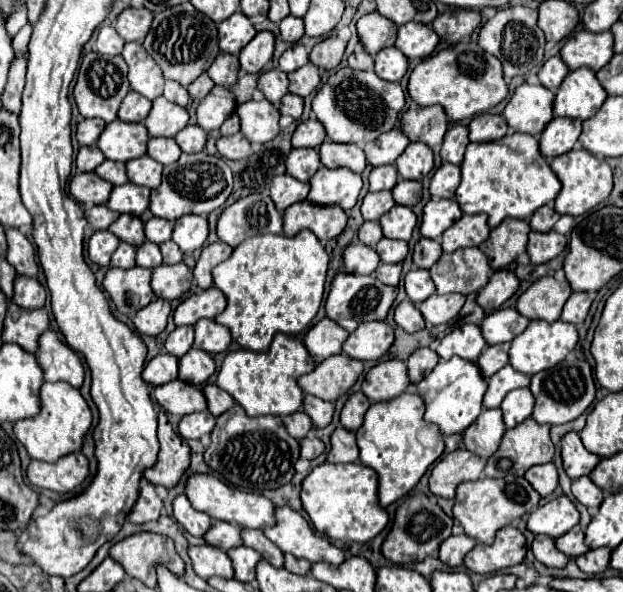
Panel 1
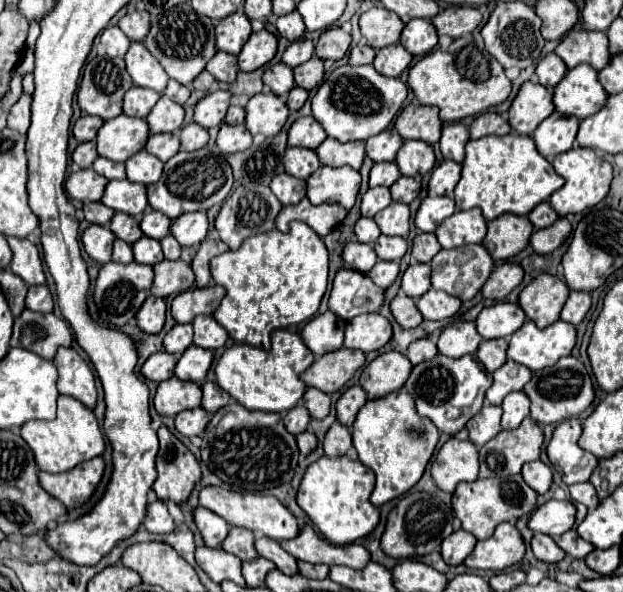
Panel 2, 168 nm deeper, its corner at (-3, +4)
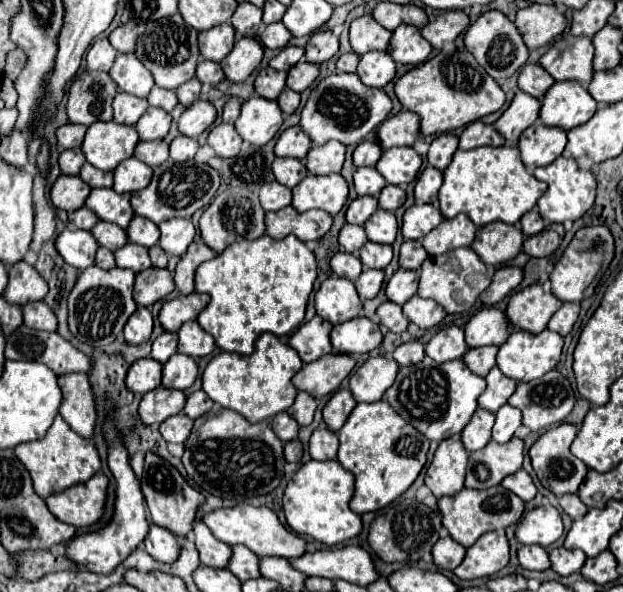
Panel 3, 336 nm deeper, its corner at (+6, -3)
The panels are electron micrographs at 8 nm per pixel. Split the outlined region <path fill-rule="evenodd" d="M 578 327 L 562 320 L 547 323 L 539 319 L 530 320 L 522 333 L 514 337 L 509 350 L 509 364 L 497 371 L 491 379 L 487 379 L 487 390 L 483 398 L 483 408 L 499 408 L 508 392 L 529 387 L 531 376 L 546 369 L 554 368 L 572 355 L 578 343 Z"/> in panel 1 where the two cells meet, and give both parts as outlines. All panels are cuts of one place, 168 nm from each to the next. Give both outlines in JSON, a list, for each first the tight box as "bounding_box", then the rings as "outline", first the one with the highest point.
[{"bounding_box":[509,319,578,376],"outline":[[[539,319],[530,320],[522,333],[514,337],[509,350],[509,365],[512,365],[519,373],[534,376],[535,373],[554,368],[560,362],[568,359],[568,353],[572,355],[578,343],[578,327],[573,323],[565,323],[562,320],[547,323]]]},{"bounding_box":[483,365,531,408],"outline":[[[505,365],[491,379],[487,379],[487,390],[483,398],[483,408],[499,408],[508,392],[529,387],[531,376],[519,373],[512,365]]]}]

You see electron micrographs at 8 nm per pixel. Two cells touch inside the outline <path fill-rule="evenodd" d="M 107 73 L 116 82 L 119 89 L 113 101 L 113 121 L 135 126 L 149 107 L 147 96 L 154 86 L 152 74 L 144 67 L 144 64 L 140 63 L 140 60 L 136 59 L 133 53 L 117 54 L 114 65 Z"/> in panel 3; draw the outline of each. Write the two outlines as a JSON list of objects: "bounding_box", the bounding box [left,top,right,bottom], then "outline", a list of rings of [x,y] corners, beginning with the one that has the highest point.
[{"bounding_box":[107,53,154,99],"outline":[[[133,53],[117,54],[114,65],[107,73],[116,82],[119,91],[138,98],[147,99],[154,86],[152,74]]]},{"bounding_box":[113,91,148,126],"outline":[[[117,91],[113,101],[113,121],[127,124],[127,126],[135,126],[148,107],[147,99]]]}]

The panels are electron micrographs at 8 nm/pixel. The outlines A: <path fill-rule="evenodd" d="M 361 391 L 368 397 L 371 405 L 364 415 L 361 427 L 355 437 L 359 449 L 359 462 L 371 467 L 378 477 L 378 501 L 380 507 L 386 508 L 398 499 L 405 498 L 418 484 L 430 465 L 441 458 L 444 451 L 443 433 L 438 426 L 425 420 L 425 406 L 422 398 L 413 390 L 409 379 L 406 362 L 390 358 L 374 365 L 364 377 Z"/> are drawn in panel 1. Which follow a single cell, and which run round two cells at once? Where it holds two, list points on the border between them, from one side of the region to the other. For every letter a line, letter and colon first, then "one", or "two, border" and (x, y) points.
A: two, border (408, 390), (393, 398), (371, 404)

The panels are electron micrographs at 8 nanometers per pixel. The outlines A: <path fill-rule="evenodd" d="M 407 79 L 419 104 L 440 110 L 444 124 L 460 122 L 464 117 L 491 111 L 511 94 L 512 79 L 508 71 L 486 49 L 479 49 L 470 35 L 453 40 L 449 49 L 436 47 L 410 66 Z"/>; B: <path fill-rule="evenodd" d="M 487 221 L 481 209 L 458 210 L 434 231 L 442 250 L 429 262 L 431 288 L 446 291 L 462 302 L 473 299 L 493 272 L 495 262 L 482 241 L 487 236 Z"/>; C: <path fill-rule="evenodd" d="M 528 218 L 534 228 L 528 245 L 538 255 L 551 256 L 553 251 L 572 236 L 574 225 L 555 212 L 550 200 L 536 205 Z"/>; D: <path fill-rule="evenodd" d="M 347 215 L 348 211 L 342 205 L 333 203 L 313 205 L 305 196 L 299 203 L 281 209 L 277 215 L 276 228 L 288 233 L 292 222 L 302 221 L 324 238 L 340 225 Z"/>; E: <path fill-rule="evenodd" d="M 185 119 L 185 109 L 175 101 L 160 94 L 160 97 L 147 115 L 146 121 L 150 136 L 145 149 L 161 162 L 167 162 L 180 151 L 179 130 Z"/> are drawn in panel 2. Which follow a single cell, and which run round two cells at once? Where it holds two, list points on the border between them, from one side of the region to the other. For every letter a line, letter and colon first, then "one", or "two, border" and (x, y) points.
A: one
B: two, border (481, 244), (466, 243), (453, 248), (442, 249)
C: two, border (559, 215), (550, 225), (534, 230)
D: one
E: two, border (177, 133), (166, 131), (150, 134)

